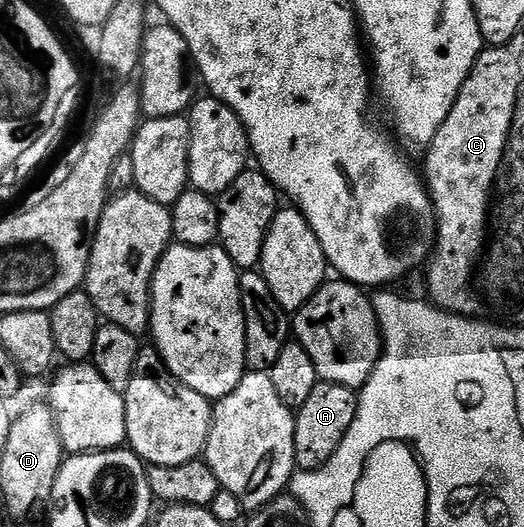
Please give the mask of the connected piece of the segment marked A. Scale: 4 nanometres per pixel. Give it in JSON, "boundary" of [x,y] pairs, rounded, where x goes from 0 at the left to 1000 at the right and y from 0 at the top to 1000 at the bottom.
{"boundary":[[[624,725],[599,732],[592,755],[584,755],[584,763],[576,763],[576,770],[563,784],[561,861],[567,890],[595,896],[641,860],[653,831],[660,831],[660,816],[668,816],[683,786],[685,769],[681,746],[660,732]]]}

